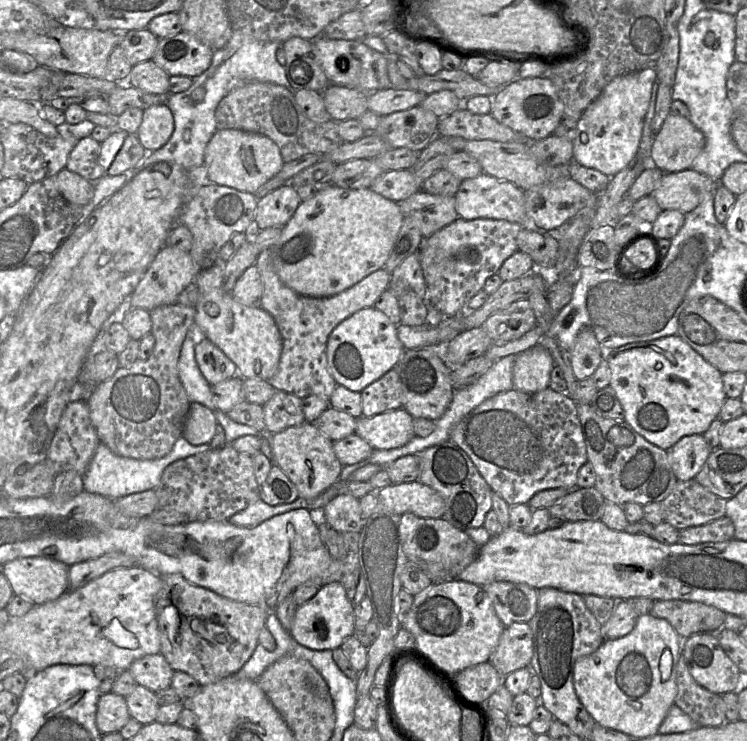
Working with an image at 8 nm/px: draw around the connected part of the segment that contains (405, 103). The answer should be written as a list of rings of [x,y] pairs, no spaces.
[[[388,88],[368,94],[367,107],[369,111],[383,117],[420,105],[425,97],[426,94],[413,89]]]

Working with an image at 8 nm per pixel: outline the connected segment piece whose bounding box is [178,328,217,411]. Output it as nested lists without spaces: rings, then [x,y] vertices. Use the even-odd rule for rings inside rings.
[[[195,328],[185,338],[178,362],[179,376],[191,402],[199,402],[216,411],[211,389],[212,385],[203,376],[195,358],[195,345],[199,336],[203,335]]]

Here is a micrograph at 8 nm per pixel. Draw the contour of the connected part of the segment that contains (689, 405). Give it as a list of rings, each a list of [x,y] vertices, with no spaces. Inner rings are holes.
[[[676,334],[606,350],[605,359],[611,374],[610,386],[623,407],[624,420],[664,450],[684,436],[703,435],[719,417],[727,398],[722,373]]]

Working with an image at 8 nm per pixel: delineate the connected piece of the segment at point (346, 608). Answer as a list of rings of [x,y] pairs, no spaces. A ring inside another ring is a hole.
[[[333,581],[320,587],[319,591],[306,603],[299,605],[289,631],[300,645],[313,650],[334,650],[355,630],[354,607],[347,598],[340,581]]]

